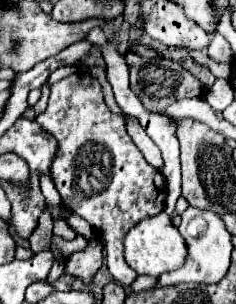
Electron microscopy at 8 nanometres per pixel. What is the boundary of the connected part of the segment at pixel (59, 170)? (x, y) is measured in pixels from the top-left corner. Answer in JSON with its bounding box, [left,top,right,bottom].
[35,72,165,286]

